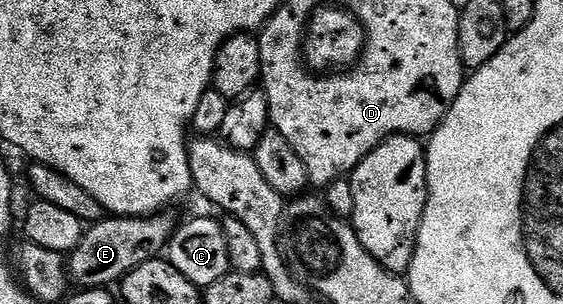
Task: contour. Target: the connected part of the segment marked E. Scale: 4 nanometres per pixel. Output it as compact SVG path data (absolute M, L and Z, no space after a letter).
M158 212L146 214L144 218L122 218L120 216L106 216L100 222L94 222L86 229L85 235L79 240L77 247L68 255L67 269L70 279L78 287L88 288L90 286L112 287L126 278L139 264L158 257L170 245L173 235L179 227L179 219L169 214L173 212Z

